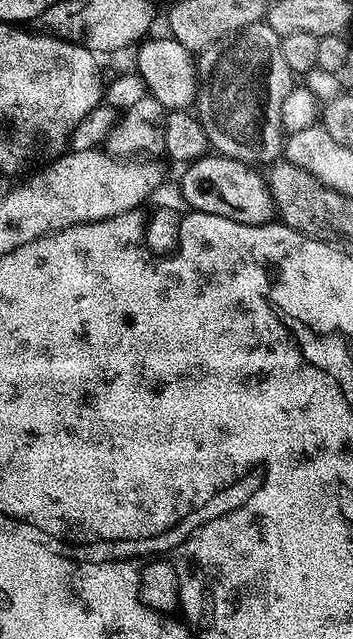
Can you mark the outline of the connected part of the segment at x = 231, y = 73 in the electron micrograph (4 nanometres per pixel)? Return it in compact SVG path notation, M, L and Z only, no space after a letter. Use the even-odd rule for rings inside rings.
M268 22L253 25L251 32L252 35L254 34L254 41L249 34L241 34L228 42L218 42L212 48L200 53L199 60L203 67L199 72L195 112L207 134L210 145L220 155L229 156L232 160L242 160L250 166L262 166L261 164L269 166L283 152L282 141L280 139L277 141L277 138L272 135L270 123L275 119L275 105L289 92L291 73L287 62L282 58L281 37L275 30L271 30Z

